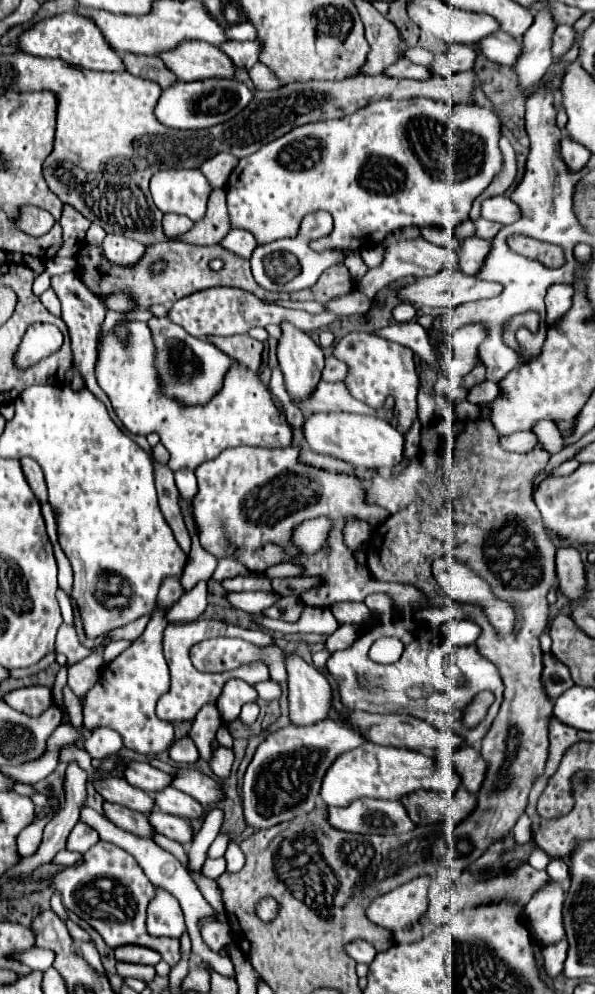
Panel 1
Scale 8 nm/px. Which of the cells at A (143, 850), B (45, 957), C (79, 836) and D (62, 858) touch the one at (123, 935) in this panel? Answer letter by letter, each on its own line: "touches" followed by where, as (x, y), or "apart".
A: touches (133, 859)
B: apart
C: touches (91, 846)
D: touches (76, 863)

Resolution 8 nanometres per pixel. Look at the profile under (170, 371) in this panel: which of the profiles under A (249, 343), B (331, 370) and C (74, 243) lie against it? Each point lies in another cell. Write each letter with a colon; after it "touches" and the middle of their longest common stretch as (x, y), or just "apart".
A: touches (223, 351)
B: apart
C: apart

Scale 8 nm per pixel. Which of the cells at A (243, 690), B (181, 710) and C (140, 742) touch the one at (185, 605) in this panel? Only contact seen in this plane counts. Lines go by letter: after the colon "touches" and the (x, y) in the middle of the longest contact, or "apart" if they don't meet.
A: apart
B: touches (184, 621)
C: touches (171, 606)

